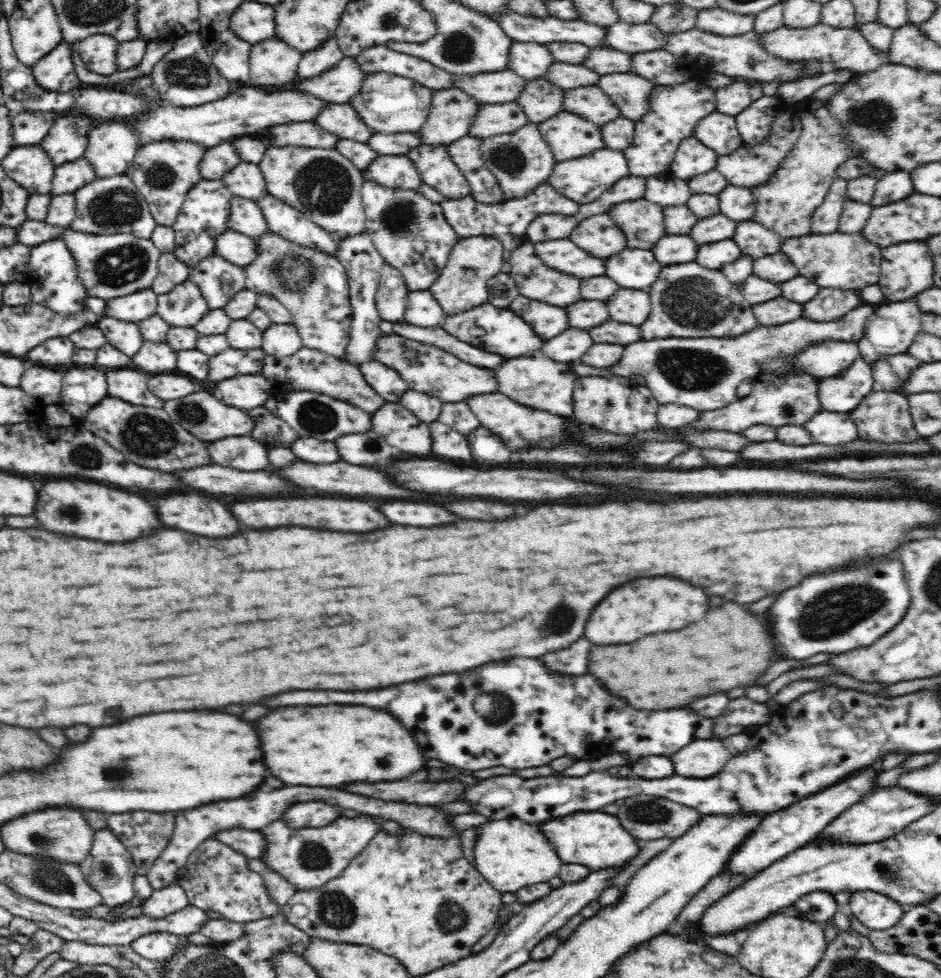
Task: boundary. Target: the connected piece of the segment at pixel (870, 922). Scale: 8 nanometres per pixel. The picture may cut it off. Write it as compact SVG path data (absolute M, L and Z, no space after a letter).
M869 890L851 893L846 909L871 931L892 928L903 915L900 903Z

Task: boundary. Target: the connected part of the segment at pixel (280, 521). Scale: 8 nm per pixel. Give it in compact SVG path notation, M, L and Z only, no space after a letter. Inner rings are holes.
M266 498L266 500L250 500L236 502L232 506L236 518L252 528L278 528L278 526L306 526L318 530L336 530L336 532L372 532L390 526L388 518L368 502L360 500L336 500L336 498Z

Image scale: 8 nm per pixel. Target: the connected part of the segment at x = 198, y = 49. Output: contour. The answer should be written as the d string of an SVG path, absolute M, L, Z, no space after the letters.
M199 31L180 34L172 50L154 65L151 77L159 96L180 107L197 107L223 99L231 93L230 82L213 65Z

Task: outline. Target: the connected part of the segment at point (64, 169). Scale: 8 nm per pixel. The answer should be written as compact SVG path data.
M84 157L64 163L55 168L50 194L60 196L75 193L96 178L94 170Z

